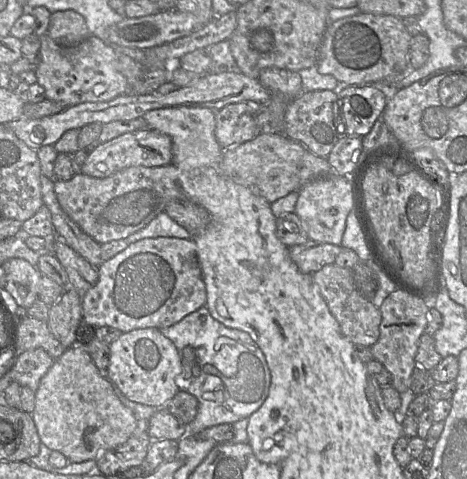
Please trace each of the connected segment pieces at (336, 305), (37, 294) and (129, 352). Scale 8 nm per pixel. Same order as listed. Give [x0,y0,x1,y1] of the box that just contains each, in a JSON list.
[[312,263,381,345],[2,258,64,309],[108,328,182,408]]

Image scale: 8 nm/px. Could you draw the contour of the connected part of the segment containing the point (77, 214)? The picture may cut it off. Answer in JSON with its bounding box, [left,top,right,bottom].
[54,164,186,245]

